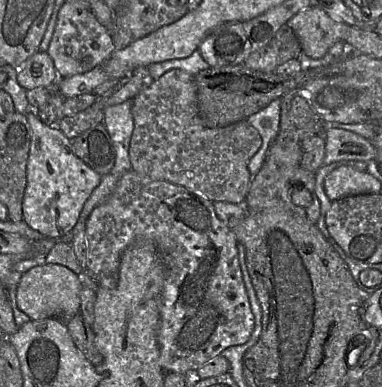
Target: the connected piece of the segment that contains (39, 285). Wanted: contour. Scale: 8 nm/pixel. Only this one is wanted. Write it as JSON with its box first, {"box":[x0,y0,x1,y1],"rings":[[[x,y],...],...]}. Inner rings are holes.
{"box":[16,262,80,322],"rings":[[[41,262],[22,274],[16,288],[16,303],[30,320],[57,318],[68,322],[80,313],[80,290],[78,275],[65,266]]]}

